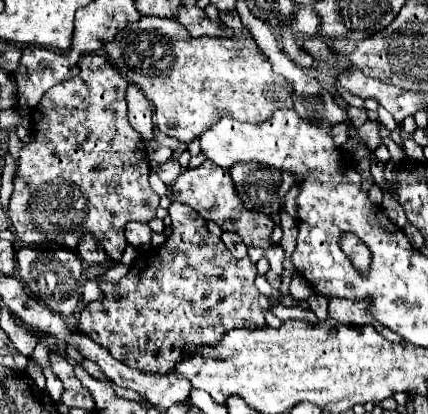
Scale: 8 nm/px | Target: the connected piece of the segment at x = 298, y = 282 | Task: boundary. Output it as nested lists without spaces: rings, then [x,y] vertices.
[[[294,274],[294,276],[292,276],[292,282],[290,282],[290,294],[292,294],[296,300],[308,300],[310,294],[312,294],[312,288],[310,288],[310,284],[306,282],[306,278],[302,278],[300,274]]]

